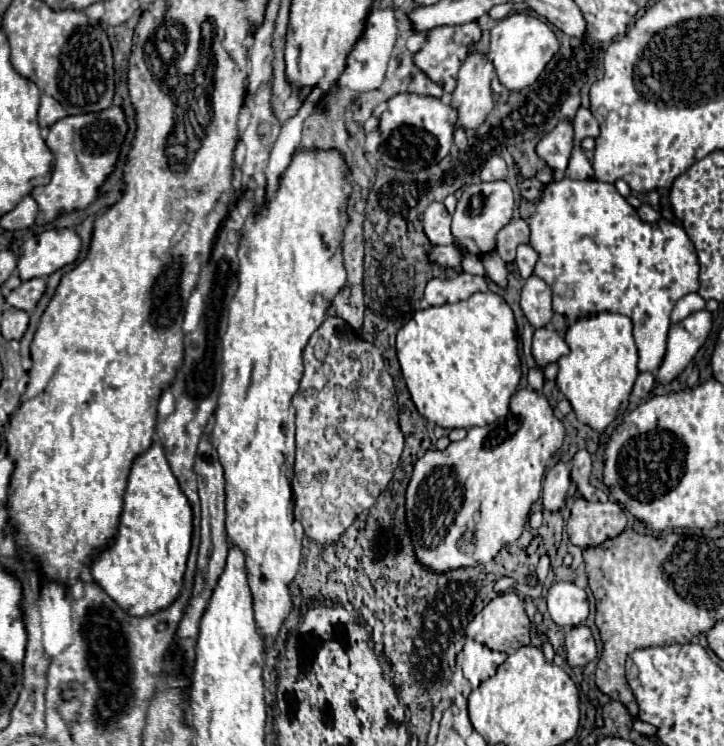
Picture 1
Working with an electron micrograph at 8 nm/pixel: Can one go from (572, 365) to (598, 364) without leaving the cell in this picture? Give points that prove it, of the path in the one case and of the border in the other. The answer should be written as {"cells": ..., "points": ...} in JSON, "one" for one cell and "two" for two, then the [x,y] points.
{"cells":"one","points":[[585,364]]}

